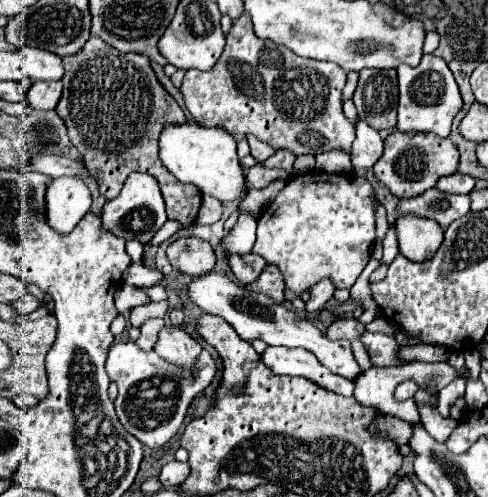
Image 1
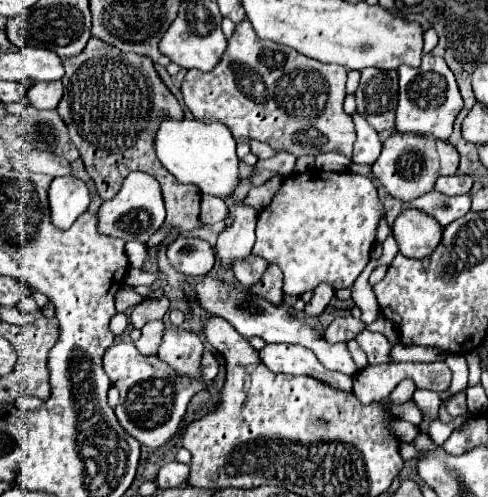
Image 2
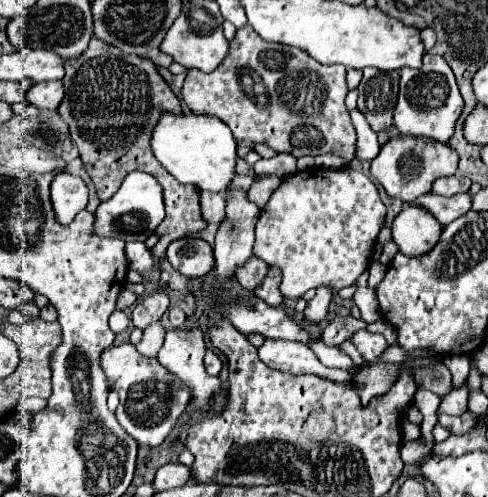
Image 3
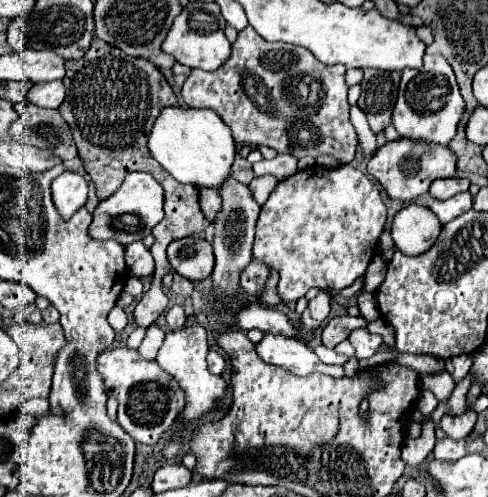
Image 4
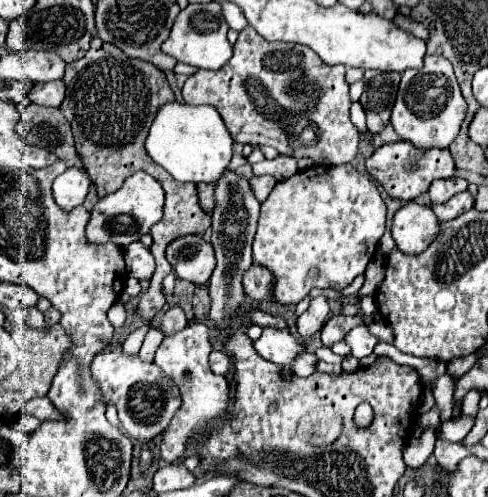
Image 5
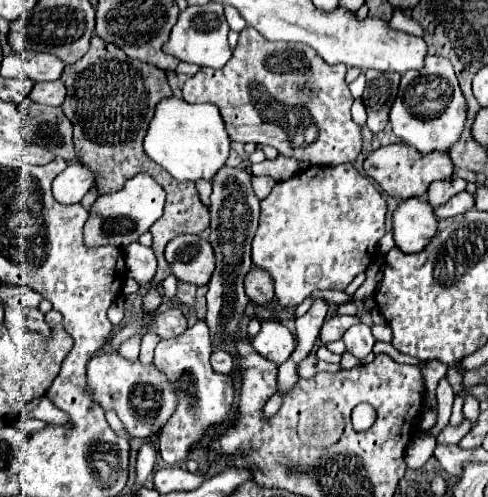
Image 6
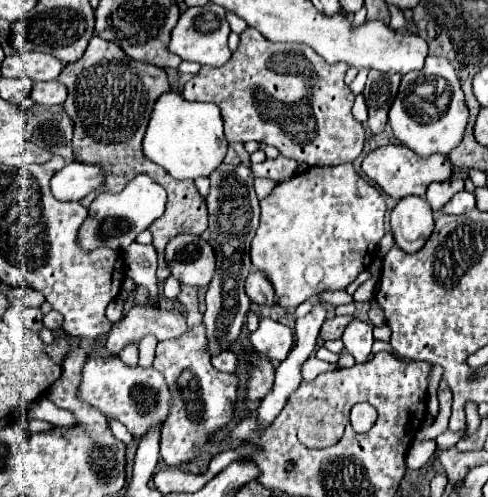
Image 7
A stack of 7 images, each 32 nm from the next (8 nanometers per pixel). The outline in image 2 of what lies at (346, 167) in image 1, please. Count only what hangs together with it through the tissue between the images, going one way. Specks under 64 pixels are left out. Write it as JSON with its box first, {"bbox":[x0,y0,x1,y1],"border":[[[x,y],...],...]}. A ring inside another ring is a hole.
{"bbox":[316,152,350,172],"border":[[[326,152],[316,156],[316,168],[320,170],[330,170],[330,172],[344,172],[350,170],[350,158],[340,154],[340,152]]]}

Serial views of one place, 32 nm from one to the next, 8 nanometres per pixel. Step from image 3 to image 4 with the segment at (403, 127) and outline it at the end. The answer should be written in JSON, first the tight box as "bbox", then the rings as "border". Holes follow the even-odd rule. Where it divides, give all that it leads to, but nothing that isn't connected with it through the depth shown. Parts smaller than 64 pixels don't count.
{"bbox":[392,56,464,146],"border":[[[424,56],[424,66],[420,70],[406,68],[402,70],[400,92],[392,112],[392,124],[404,138],[424,140],[428,144],[442,144],[446,146],[454,134],[458,120],[464,112],[464,100],[460,96],[454,72],[444,56]]]}

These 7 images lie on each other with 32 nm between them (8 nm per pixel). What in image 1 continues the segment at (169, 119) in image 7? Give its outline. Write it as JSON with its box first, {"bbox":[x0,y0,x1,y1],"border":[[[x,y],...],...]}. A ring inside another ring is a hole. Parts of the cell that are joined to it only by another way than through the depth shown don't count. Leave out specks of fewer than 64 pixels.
{"bbox":[160,124,246,204],"border":[[[198,124],[164,128],[164,134],[160,134],[160,160],[182,184],[194,184],[202,194],[218,198],[222,204],[240,200],[246,192],[246,178],[238,162],[236,140],[228,132],[222,132],[222,128],[204,128]]]}

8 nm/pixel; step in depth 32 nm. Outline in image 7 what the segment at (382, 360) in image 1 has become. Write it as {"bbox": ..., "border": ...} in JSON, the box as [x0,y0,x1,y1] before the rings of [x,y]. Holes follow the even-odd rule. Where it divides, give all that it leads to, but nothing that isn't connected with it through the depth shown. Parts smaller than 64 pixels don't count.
{"bbox":[342,320,374,362],"border":[[[354,320],[344,336],[342,336],[342,342],[346,346],[346,350],[356,358],[356,362],[366,362],[370,350],[372,350],[372,344],[374,344],[374,336],[372,336],[372,328],[370,324],[366,322],[360,322],[360,320]]]}

